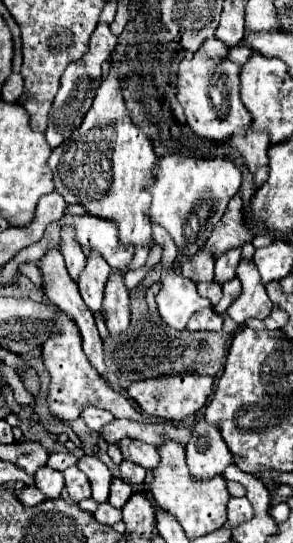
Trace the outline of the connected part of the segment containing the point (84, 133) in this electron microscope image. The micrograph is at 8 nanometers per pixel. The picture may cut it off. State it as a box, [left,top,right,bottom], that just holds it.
[48,67,156,245]

